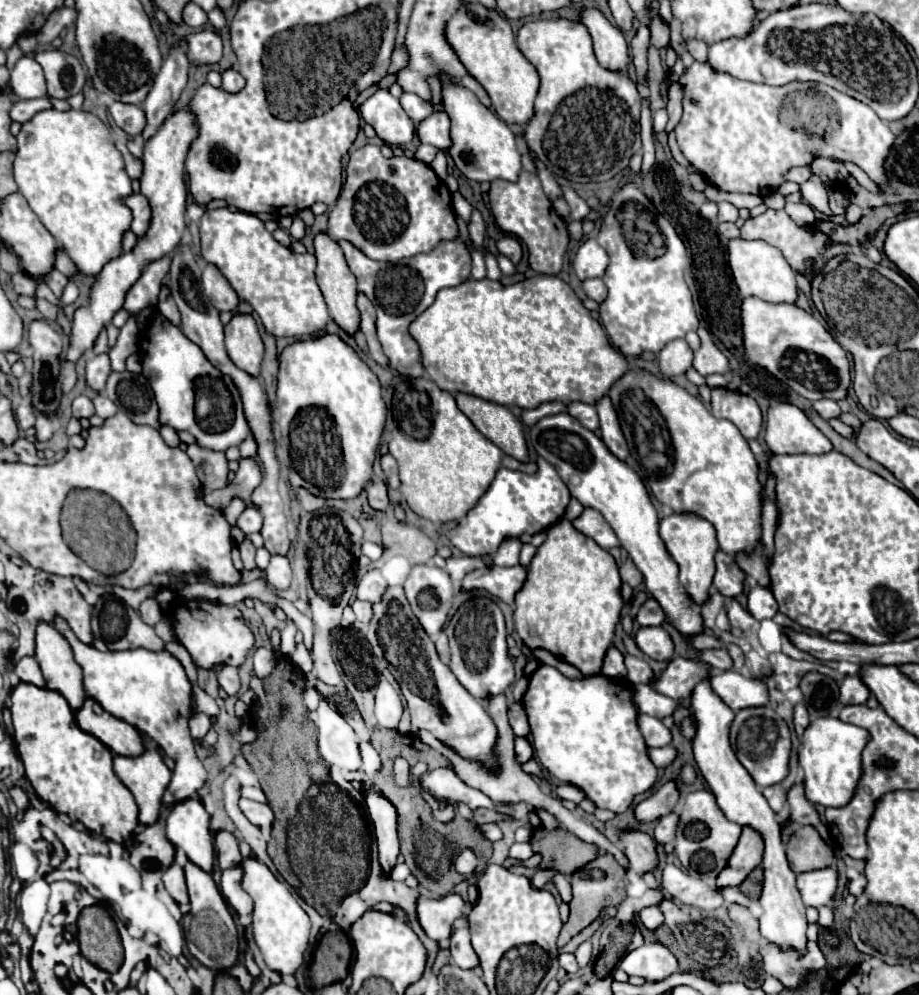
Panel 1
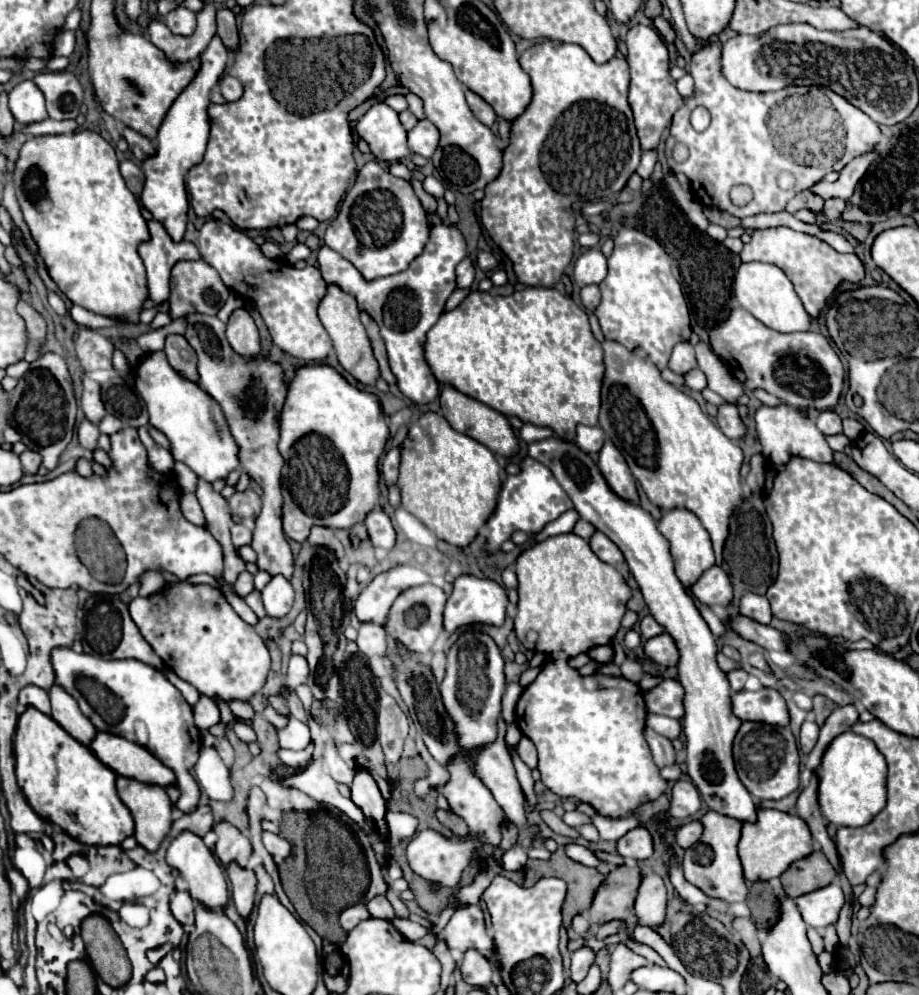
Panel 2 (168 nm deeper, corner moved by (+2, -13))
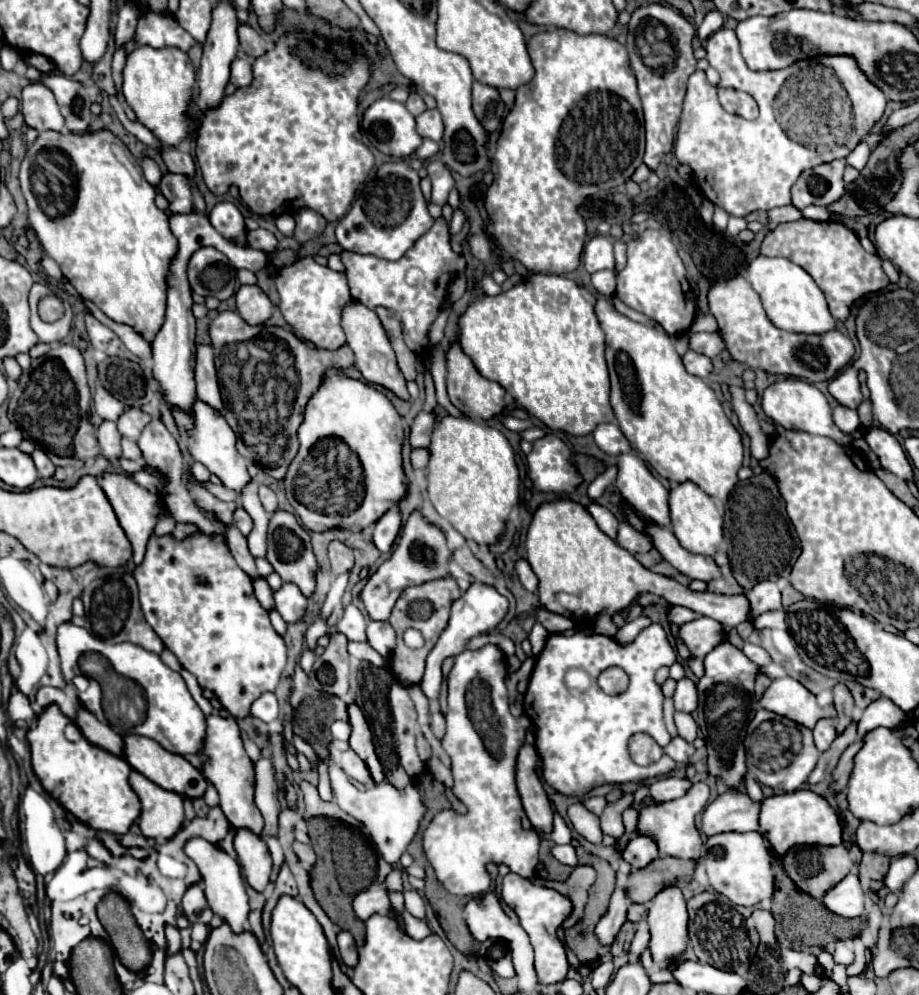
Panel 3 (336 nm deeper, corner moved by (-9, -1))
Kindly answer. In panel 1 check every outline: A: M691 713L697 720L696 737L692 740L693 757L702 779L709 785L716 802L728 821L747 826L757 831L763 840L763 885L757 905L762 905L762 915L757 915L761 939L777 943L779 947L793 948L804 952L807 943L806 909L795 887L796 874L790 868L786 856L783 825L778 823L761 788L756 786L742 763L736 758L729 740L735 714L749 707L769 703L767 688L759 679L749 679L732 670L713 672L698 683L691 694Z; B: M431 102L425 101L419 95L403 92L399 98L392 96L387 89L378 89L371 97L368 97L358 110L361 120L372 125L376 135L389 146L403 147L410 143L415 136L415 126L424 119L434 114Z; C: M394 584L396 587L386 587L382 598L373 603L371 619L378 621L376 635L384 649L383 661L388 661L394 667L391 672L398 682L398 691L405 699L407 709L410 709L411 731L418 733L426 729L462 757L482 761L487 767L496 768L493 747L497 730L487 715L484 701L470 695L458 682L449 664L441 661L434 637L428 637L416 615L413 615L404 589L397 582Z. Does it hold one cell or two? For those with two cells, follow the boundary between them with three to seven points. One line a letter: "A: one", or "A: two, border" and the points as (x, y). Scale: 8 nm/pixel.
A: two, border (708, 677), (711, 690), (734, 714)
B: two, border (399, 98), (401, 108), (415, 125)
C: one

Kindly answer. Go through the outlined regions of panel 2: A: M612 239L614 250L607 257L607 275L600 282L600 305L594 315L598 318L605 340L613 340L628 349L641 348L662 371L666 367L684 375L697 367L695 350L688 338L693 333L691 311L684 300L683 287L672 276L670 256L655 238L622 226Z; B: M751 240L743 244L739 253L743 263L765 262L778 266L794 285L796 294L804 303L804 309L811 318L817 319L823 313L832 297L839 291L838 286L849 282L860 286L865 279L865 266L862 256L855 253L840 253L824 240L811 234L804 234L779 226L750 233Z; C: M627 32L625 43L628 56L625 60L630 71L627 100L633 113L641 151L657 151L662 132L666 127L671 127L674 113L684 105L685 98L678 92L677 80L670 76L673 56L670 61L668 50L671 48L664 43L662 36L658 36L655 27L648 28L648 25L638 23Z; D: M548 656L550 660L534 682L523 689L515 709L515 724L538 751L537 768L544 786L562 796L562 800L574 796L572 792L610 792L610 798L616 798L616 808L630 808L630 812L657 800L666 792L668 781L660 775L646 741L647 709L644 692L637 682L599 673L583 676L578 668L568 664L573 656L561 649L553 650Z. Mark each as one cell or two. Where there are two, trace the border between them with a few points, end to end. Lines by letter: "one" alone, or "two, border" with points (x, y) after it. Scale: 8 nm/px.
A: two, border (687, 341), (680, 341), (671, 350), (667, 366)
B: one
C: one
D: one

